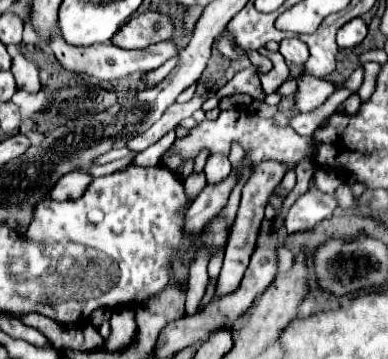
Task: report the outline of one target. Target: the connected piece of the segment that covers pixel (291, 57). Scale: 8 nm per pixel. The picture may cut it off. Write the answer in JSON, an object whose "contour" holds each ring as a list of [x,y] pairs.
{"contour":[[[297,37],[293,39],[283,39],[279,53],[285,57],[287,63],[295,63],[295,65],[303,65],[309,59],[309,49],[303,41],[299,41]]]}

